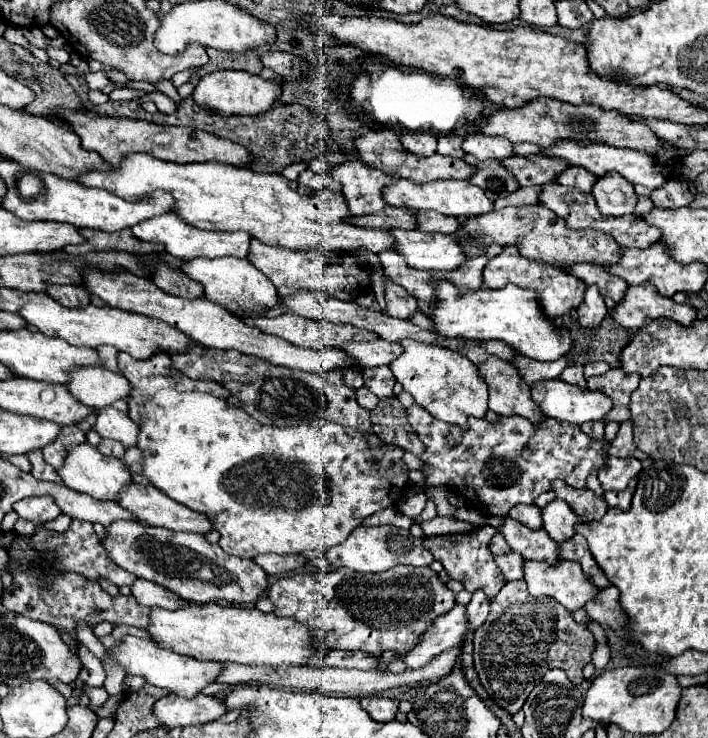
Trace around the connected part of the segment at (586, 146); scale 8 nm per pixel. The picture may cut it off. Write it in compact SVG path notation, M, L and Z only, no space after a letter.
M561 142L561 144L551 146L551 150L543 150L543 154L565 158L569 164L581 166L581 168L597 174L597 176L605 176L609 172L619 172L631 184L643 184L649 190L657 190L657 188L661 188L667 182L665 174L659 172L655 160L649 154L639 154L639 152L633 152L633 150L619 150L619 148L611 148L607 144L597 144L597 142Z

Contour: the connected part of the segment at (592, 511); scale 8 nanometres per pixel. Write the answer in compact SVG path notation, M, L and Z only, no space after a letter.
M555 480L551 488L555 490L555 494L557 494L559 500L565 500L565 502L575 510L575 514L579 514L579 516L581 516L583 520L587 520L587 522L601 520L603 514L609 510L605 498L593 494L593 492L587 490L587 488L577 490L577 488L567 486L563 480Z

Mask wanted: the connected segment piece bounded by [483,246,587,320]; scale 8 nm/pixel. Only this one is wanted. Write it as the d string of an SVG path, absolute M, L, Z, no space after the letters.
M507 246L503 248L501 254L497 254L495 258L491 258L483 270L483 284L485 288L503 288L507 284L515 284L519 288L529 288L535 290L541 302L541 308L545 312L547 318L557 320L563 314L567 314L569 310L577 308L583 302L583 294L585 294L585 282L575 278L569 270L561 268L561 266L551 266L545 262L535 262L535 260L527 260L519 254L517 246Z

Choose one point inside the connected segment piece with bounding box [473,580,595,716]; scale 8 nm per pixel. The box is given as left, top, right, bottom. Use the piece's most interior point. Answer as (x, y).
(523, 637)

